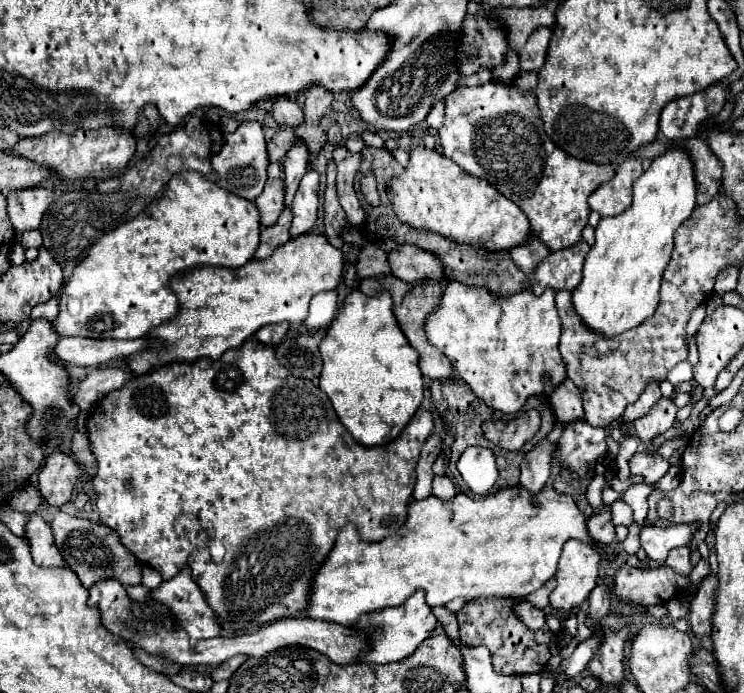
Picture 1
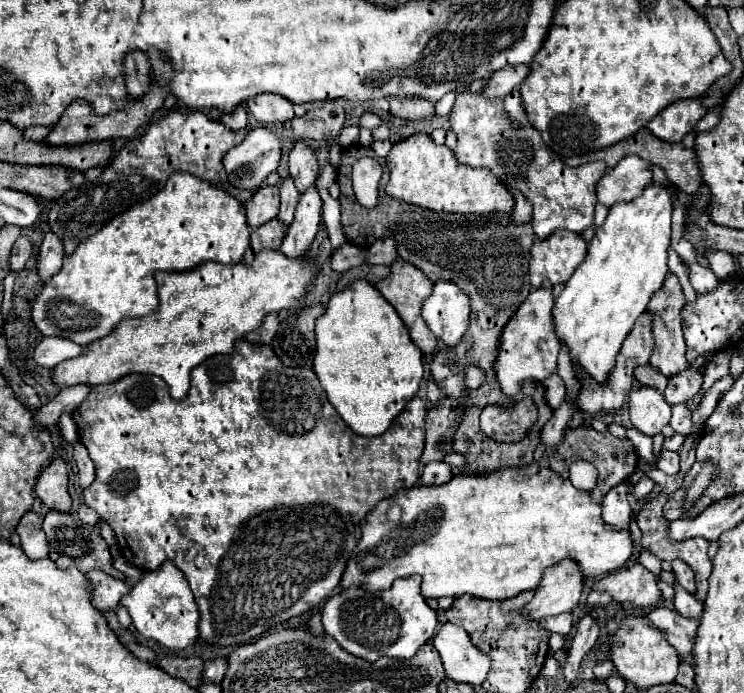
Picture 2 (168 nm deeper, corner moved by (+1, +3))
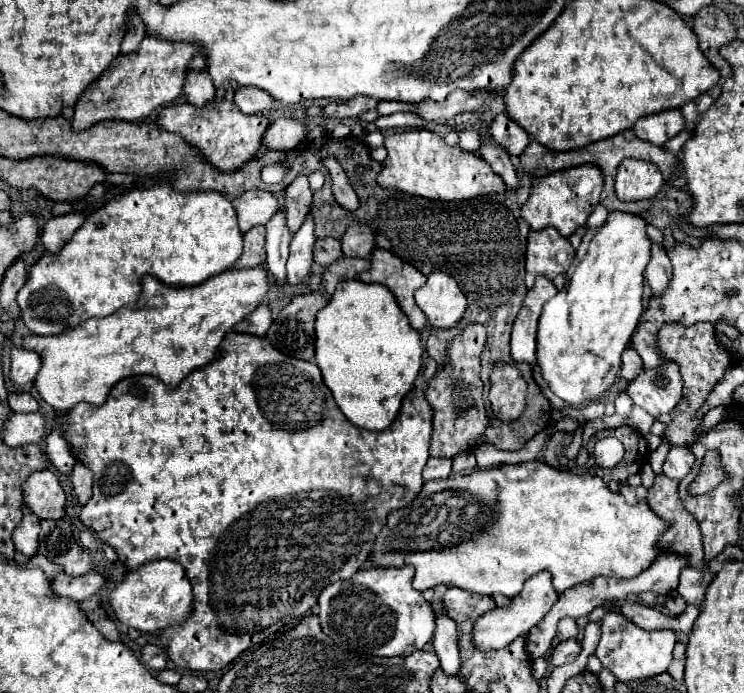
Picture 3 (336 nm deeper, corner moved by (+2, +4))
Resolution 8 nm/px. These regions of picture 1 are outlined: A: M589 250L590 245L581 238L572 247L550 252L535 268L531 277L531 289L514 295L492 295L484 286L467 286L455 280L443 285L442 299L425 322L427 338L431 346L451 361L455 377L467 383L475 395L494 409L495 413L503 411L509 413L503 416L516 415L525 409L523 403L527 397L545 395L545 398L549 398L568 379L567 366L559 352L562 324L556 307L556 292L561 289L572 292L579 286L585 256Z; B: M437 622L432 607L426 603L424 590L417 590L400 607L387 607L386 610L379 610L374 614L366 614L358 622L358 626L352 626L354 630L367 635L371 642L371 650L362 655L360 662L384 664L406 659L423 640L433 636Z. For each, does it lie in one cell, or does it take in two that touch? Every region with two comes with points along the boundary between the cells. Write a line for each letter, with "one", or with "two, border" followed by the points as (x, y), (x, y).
A: two, border (531, 289), (537, 295), (547, 287), (556, 291)
B: one

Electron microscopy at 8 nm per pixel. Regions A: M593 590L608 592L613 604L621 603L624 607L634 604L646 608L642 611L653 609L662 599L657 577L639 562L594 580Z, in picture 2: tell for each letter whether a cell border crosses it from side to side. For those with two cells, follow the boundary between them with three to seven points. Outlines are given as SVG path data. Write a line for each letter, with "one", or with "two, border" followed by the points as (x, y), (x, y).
A: one

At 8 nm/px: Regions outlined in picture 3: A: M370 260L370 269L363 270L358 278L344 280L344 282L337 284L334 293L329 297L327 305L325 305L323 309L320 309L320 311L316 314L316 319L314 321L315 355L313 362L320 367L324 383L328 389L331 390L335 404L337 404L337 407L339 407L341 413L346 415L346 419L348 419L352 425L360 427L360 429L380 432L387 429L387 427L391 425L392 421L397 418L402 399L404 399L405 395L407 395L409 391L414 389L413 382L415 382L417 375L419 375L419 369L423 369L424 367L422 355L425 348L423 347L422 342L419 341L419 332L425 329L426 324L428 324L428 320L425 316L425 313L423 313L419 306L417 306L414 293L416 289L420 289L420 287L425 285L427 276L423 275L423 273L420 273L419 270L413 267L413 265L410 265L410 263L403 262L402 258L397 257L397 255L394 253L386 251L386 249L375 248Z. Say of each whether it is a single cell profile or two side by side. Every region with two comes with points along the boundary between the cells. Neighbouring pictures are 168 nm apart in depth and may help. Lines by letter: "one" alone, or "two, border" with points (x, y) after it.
A: two, border (357, 278), (364, 282), (373, 281), (383, 284), (396, 300), (408, 322), (418, 332)

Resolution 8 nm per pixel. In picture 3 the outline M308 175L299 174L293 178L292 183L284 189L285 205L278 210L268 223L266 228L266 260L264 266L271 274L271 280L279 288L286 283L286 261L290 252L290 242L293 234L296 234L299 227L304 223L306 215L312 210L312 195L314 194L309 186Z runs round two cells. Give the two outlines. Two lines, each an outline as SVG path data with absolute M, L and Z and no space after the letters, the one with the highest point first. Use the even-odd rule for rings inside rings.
M299 174L293 178L292 183L284 189L285 205L282 210L286 214L286 226L290 234L296 234L304 223L306 215L312 210L312 195L308 175Z
M278 210L268 223L266 228L266 260L264 266L271 274L271 280L279 288L286 283L286 261L290 252L290 242L293 234L286 226L286 214L284 210Z

